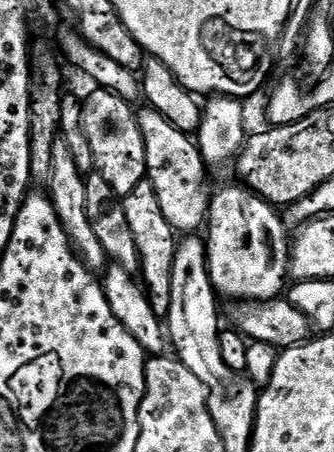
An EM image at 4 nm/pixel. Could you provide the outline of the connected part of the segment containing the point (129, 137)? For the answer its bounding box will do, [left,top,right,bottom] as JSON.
[81,87,147,198]

